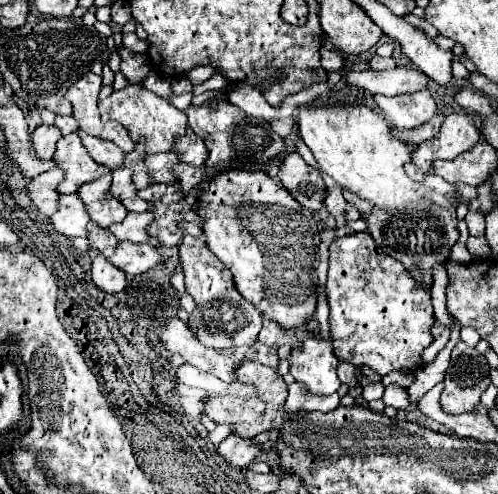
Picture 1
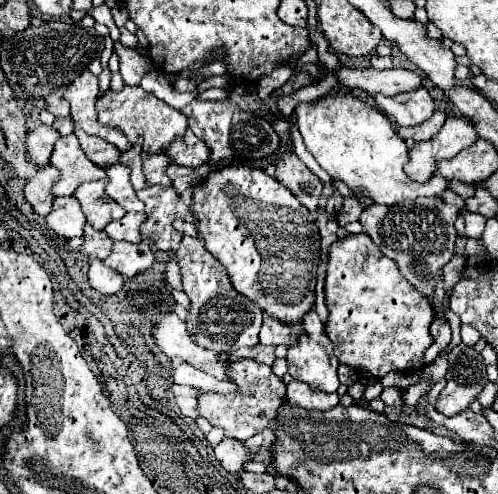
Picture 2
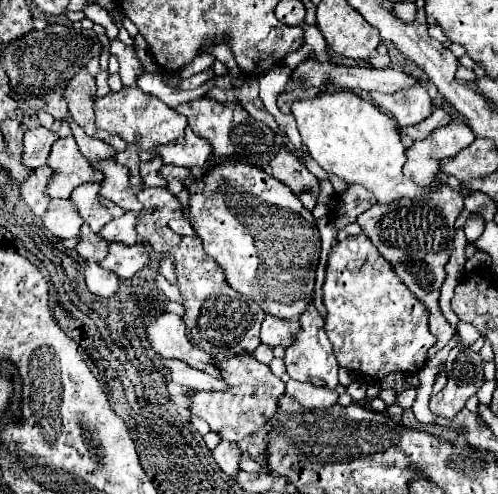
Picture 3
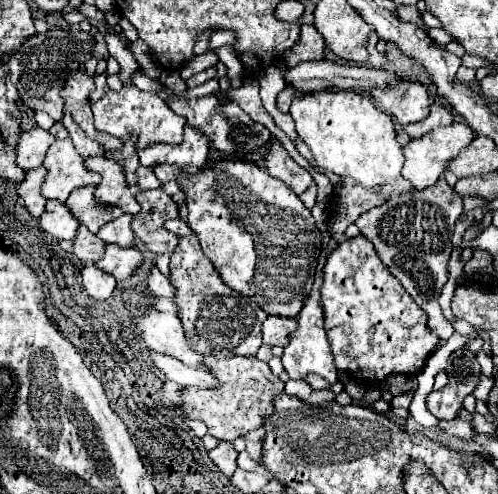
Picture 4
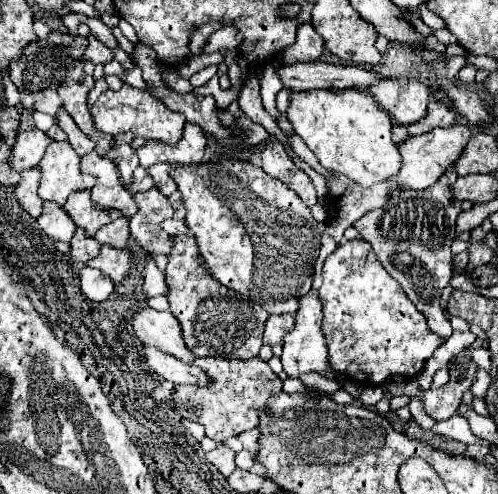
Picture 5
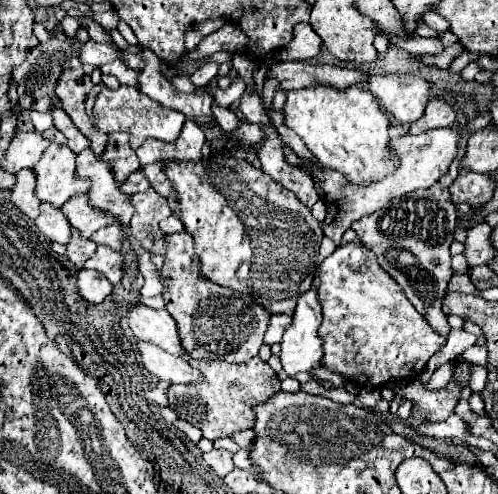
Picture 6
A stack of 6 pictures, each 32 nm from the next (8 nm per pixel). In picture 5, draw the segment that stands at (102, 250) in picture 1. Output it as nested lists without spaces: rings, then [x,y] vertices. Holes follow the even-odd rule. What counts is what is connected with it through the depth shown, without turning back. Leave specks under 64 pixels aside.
[[[74,232],[70,240],[70,256],[74,262],[86,264],[92,256],[96,256],[96,252],[100,252],[100,244],[96,244],[94,238],[84,236],[84,232]]]

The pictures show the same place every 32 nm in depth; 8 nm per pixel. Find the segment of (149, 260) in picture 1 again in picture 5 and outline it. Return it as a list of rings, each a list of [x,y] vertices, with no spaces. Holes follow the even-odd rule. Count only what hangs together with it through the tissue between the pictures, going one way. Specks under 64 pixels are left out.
[[[104,244],[100,248],[100,254],[88,262],[90,268],[96,268],[96,270],[104,272],[106,276],[110,276],[114,284],[122,282],[122,278],[130,270],[130,264],[132,264],[132,254],[128,250],[108,248],[108,244]]]

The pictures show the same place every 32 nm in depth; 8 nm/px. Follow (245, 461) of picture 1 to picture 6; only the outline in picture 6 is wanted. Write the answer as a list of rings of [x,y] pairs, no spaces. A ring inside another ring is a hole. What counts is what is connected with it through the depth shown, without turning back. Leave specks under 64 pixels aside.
[[[210,450],[204,456],[204,462],[222,478],[226,474],[230,474],[234,470],[234,462],[232,462],[232,452],[228,450]]]

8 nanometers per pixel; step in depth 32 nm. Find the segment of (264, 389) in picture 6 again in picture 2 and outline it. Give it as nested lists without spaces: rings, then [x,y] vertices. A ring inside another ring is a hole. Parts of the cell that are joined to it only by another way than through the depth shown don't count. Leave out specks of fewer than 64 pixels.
[[[238,358],[228,360],[228,380],[234,382],[240,392],[237,394],[210,394],[204,392],[198,396],[198,416],[206,418],[212,426],[224,428],[226,438],[234,440],[246,440],[266,428],[276,418],[279,409],[286,398],[286,384],[282,378],[278,378],[270,366],[260,364],[250,358]],[[258,394],[258,396],[254,396]],[[250,418],[250,420],[248,420]]]

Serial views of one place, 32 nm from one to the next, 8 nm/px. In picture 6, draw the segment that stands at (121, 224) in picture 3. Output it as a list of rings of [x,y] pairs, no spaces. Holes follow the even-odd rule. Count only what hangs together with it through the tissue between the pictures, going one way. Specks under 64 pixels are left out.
[[[114,222],[114,224],[110,224],[108,228],[102,228],[102,230],[94,232],[94,234],[90,236],[90,240],[96,242],[96,244],[104,244],[104,246],[108,246],[108,248],[112,248],[112,250],[120,250],[120,244],[122,244],[122,240],[124,240],[124,232],[122,232],[120,224]]]

